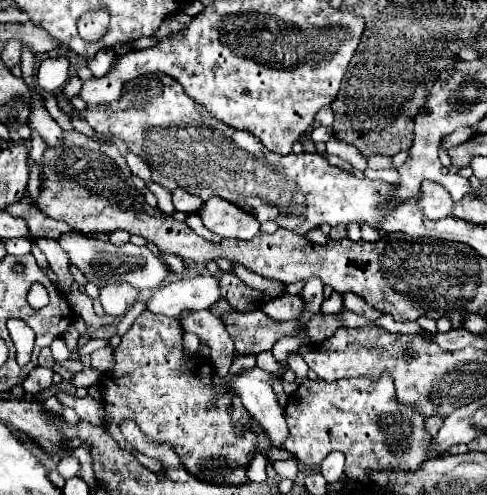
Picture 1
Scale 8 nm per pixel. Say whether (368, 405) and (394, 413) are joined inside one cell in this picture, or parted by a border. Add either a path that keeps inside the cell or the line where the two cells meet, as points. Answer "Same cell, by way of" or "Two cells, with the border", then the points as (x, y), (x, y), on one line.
Same cell, by way of (376, 400)

